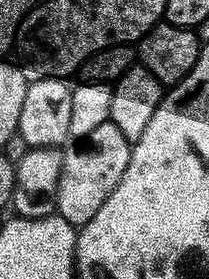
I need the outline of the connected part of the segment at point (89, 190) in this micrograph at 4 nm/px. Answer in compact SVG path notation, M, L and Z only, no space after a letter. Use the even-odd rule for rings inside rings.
M111 120L94 128L90 136L69 145L64 150L62 176L58 176L55 213L77 228L88 223L94 212L106 204L106 196L114 192L118 180L122 180L122 172L126 172L131 155L132 143L126 140L126 136L122 136L122 131Z

